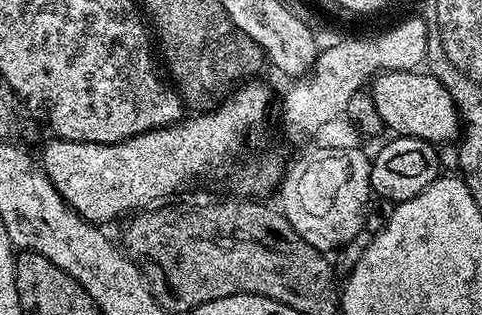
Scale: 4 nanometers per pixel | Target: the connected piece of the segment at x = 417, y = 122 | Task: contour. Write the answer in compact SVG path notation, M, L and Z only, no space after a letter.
M415 69L377 73L370 82L370 95L383 125L388 130L392 129L393 135L441 144L455 143L461 133L460 113L456 110L454 100L431 72Z

